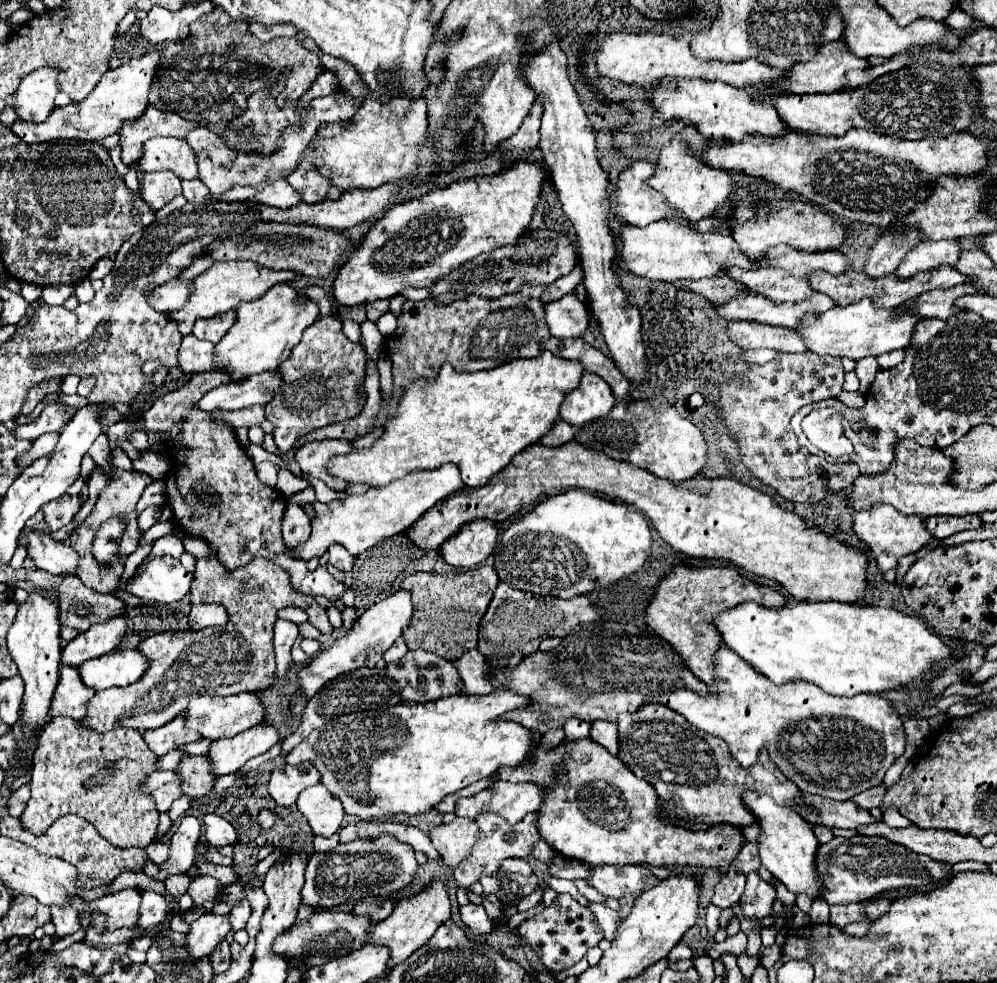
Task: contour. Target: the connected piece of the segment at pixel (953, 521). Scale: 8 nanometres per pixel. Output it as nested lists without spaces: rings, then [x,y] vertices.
[[[979,515],[973,517],[927,517],[925,525],[933,533],[935,539],[947,539],[953,533],[965,531],[965,529],[979,529],[981,527]]]

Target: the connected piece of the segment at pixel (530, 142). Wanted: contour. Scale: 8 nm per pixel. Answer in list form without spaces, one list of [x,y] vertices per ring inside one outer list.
[[[537,99],[529,111],[529,115],[525,117],[523,125],[519,127],[519,131],[509,137],[507,141],[501,143],[499,151],[505,155],[505,153],[515,153],[515,155],[521,155],[521,153],[527,153],[531,149],[535,149],[539,145],[539,121],[541,121],[541,99]]]

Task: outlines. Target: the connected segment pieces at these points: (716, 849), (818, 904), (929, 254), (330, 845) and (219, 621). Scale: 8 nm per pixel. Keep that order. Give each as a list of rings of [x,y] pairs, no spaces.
[[[591,739],[563,741],[557,749],[545,753],[541,747],[535,749],[533,763],[521,763],[517,767],[503,767],[499,773],[503,781],[533,781],[549,787],[541,809],[539,809],[539,833],[541,837],[563,857],[583,861],[587,865],[653,865],[653,867],[701,867],[717,869],[727,873],[745,845],[741,827],[737,825],[713,825],[707,831],[687,831],[679,825],[663,823],[659,817],[657,791],[645,779],[639,779],[623,765],[617,757],[605,751]]]
[[[823,898],[816,899],[812,903],[808,913],[811,923],[813,924],[829,923],[830,918],[829,908],[830,906]]]
[[[945,239],[945,241],[923,241],[907,253],[905,261],[897,267],[897,277],[913,277],[917,271],[935,269],[939,265],[955,265],[961,257],[961,243],[957,239]]]
[[[336,833],[331,838],[318,838],[317,835],[313,837],[313,845],[315,852],[326,853],[333,851],[339,843],[339,834]]]
[[[211,603],[211,605],[193,605],[189,613],[189,627],[191,629],[205,629],[205,627],[217,627],[227,623],[227,611],[225,607]]]

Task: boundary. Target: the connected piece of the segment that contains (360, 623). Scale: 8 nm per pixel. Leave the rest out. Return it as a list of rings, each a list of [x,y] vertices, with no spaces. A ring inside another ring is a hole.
[[[399,589],[397,593],[385,597],[383,601],[379,601],[375,605],[371,605],[355,621],[355,625],[353,625],[353,629],[349,633],[345,633],[341,639],[337,639],[331,649],[325,649],[317,657],[313,657],[311,663],[299,671],[299,683],[303,687],[303,693],[307,697],[313,697],[327,681],[331,681],[333,677],[339,677],[341,673],[349,673],[349,671],[359,669],[359,667],[377,667],[377,665],[383,665],[383,659],[381,659],[383,653],[409,627],[411,617],[413,617],[411,595],[405,589]]]

